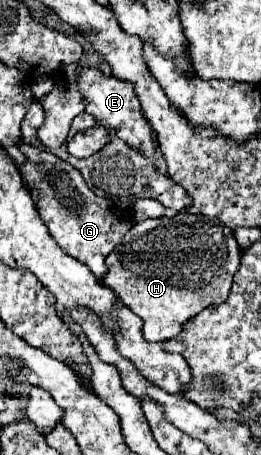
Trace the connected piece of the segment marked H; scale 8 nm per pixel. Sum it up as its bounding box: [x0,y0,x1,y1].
[104,212,240,342]

